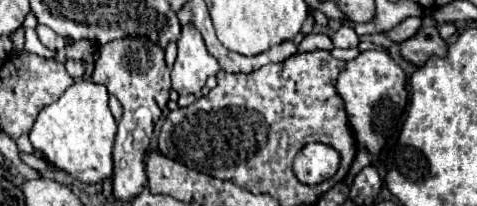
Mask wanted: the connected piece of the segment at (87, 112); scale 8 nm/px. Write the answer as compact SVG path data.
M77 80L57 102L45 106L39 112L29 132L33 148L43 154L43 160L83 184L97 184L109 178L113 174L113 144L117 124L107 100L109 92L101 84Z

